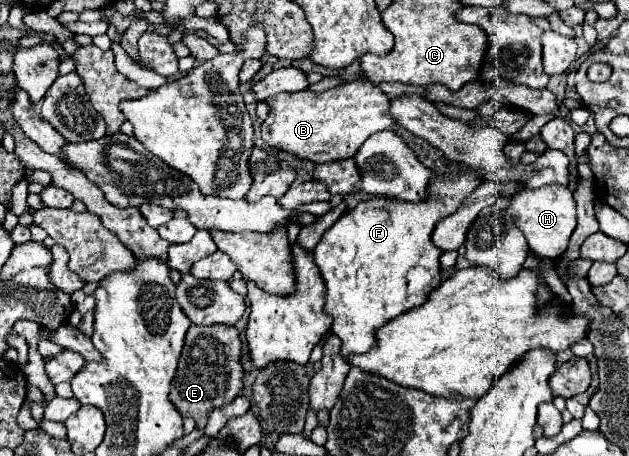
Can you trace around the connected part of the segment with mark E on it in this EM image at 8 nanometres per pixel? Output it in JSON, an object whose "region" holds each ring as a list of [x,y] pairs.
{"region":[[[192,324],[186,332],[184,350],[180,356],[180,364],[176,376],[172,380],[170,400],[178,408],[184,418],[192,418],[196,428],[202,430],[208,422],[212,410],[232,402],[244,388],[244,370],[240,364],[242,342],[238,330],[228,324],[212,324],[212,326],[196,326]]]}

